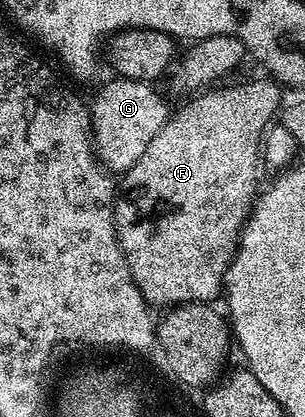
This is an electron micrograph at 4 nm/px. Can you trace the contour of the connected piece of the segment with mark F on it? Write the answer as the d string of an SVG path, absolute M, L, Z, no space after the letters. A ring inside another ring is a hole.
M268 76L260 77L235 86L221 84L190 97L193 99L186 106L170 113L139 161L124 171L125 179L119 182L120 194L115 202L117 239L131 276L150 307L172 308L185 302L209 304L222 293L225 274L237 254L241 229L259 193L257 165L263 162L263 139L283 106L282 87Z

